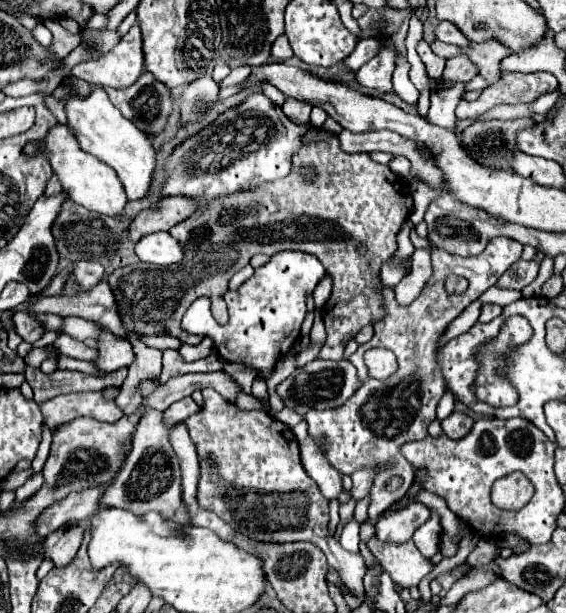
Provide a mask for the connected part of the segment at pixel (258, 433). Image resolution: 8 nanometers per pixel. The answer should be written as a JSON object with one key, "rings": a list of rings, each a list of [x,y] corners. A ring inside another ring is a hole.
{"rings":[[[210,387],[202,389],[202,397],[202,409],[184,421],[198,447],[198,503],[222,515],[228,525],[246,537],[264,543],[312,541],[326,553],[330,567],[340,573],[350,593],[362,595],[362,579],[366,573],[362,555],[342,549],[334,539],[334,531],[328,529],[328,501],[306,475],[300,463],[298,441],[290,427],[270,417],[266,411],[238,409]]]}

